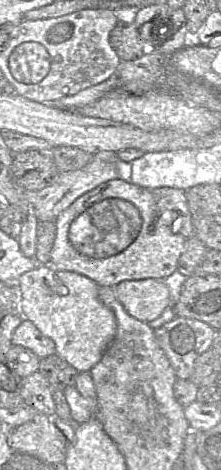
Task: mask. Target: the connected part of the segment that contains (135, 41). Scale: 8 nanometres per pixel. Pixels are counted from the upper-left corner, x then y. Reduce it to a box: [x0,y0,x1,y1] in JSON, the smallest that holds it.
[110,21,148,61]

